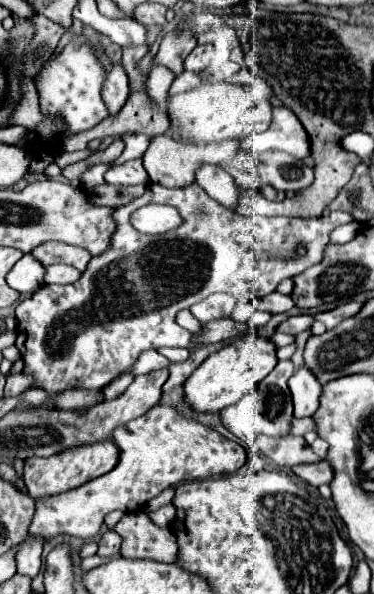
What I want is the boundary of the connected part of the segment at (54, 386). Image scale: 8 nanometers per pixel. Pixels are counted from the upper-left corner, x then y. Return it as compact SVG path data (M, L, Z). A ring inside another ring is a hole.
M152 184L152 190L150 188L146 188L146 192L140 196L140 198L136 198L134 202L130 202L128 206L122 206L122 208L116 208L114 210L114 220L118 222L118 228L116 228L116 232L114 232L114 236L112 236L112 244L110 244L110 248L102 254L102 256L96 256L96 258L92 258L90 260L90 264L88 264L88 268L86 268L86 272L80 276L80 280L78 282L74 282L74 284L68 284L68 286L56 286L56 284L52 284L52 286L44 286L44 288L40 288L40 290L36 290L30 298L26 298L26 300L22 300L18 306L16 306L16 318L18 318L18 322L20 322L20 326L18 326L18 338L16 338L16 348L20 350L20 354L22 354L22 360L24 360L24 372L28 372L28 374L32 374L34 378L36 378L36 388L42 388L42 390L46 390L46 392L50 392L50 394L60 394L60 392L64 392L64 390L70 390L70 388L90 388L90 390L100 390L100 388L104 388L106 384L110 384L114 378L118 378L118 376L122 376L122 374L128 374L130 372L130 368L132 368L132 364L134 364L134 360L140 356L140 352L144 352L144 350L150 350L150 348L160 348L160 346L182 346L182 348L186 348L188 344L190 344L190 338L192 338L192 334L188 332L188 330L184 330L184 328L180 328L176 322L174 322L174 318L176 318L176 314L180 312L180 310L184 310L184 308L190 308L192 304L196 304L196 302L200 302L200 300L204 300L206 296L210 296L210 294L214 294L214 292L230 292L232 296L236 296L236 298L246 298L246 300L260 300L260 298L264 298L264 296L268 296L268 294L272 294L274 290L276 290L276 286L282 282L282 280L286 280L286 278L294 278L294 276L298 276L300 272L304 272L306 268L310 268L312 264L318 264L322 258L324 258L324 248L330 244L330 232L336 228L336 226L340 226L340 224L348 224L348 222L354 222L354 218L348 214L348 212L330 212L328 216L320 216L320 218L288 218L288 216L274 216L274 218L266 218L266 216L254 216L254 218L248 218L248 216L238 216L238 214L234 214L232 210L228 210L228 208L224 208L224 206L220 206L216 200L212 200L202 188L198 188L196 184L190 184L190 186L184 186L184 188L174 188L174 190L170 190L170 188L164 188L164 186L160 186L160 184ZM146 204L170 204L170 206L174 206L174 208L178 208L180 212L182 212L182 218L184 218L184 224L178 228L178 230L172 230L172 232L168 232L168 234L160 234L160 236L150 236L150 234L140 234L140 232L136 232L130 224L128 224L128 216L134 212L134 210L138 210L138 208L142 208L142 206L146 206ZM300 242L304 242L306 244L306 248L308 248L308 254L304 256L304 258L296 258L296 260L286 260L290 254L292 254L292 246L296 246L296 244L300 244ZM280 270L280 274L286 274L286 278L272 278L272 274L274 272L278 272Z

